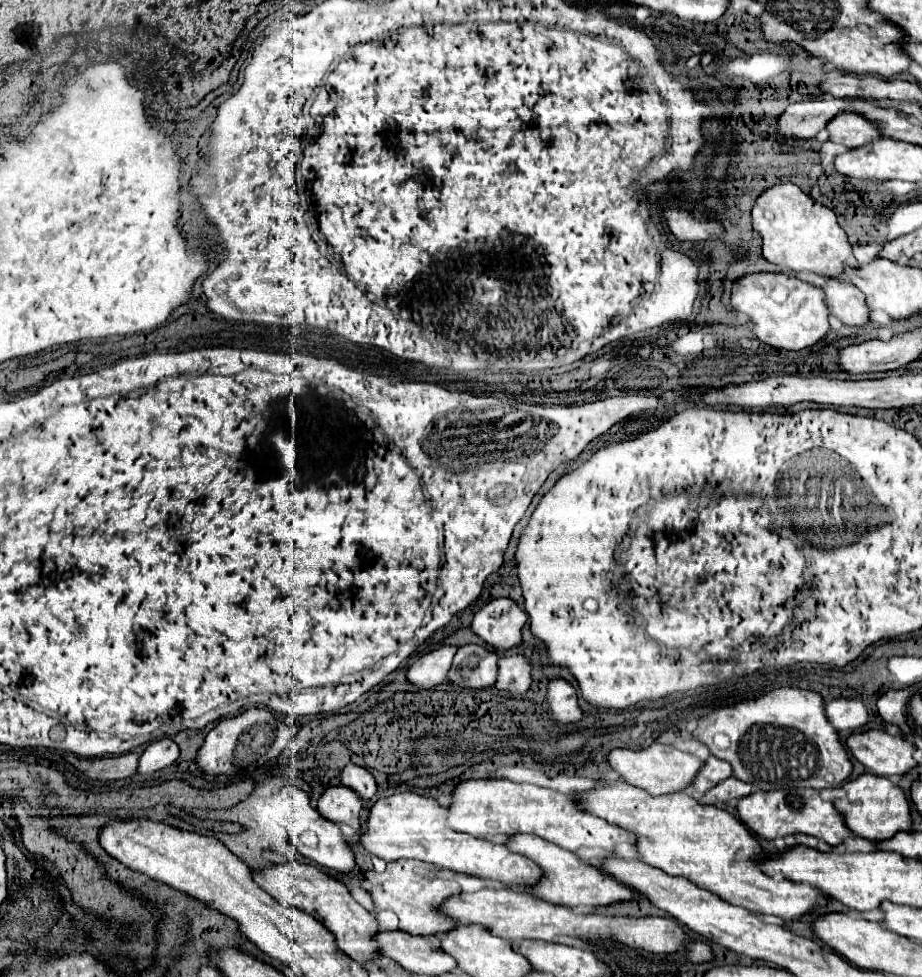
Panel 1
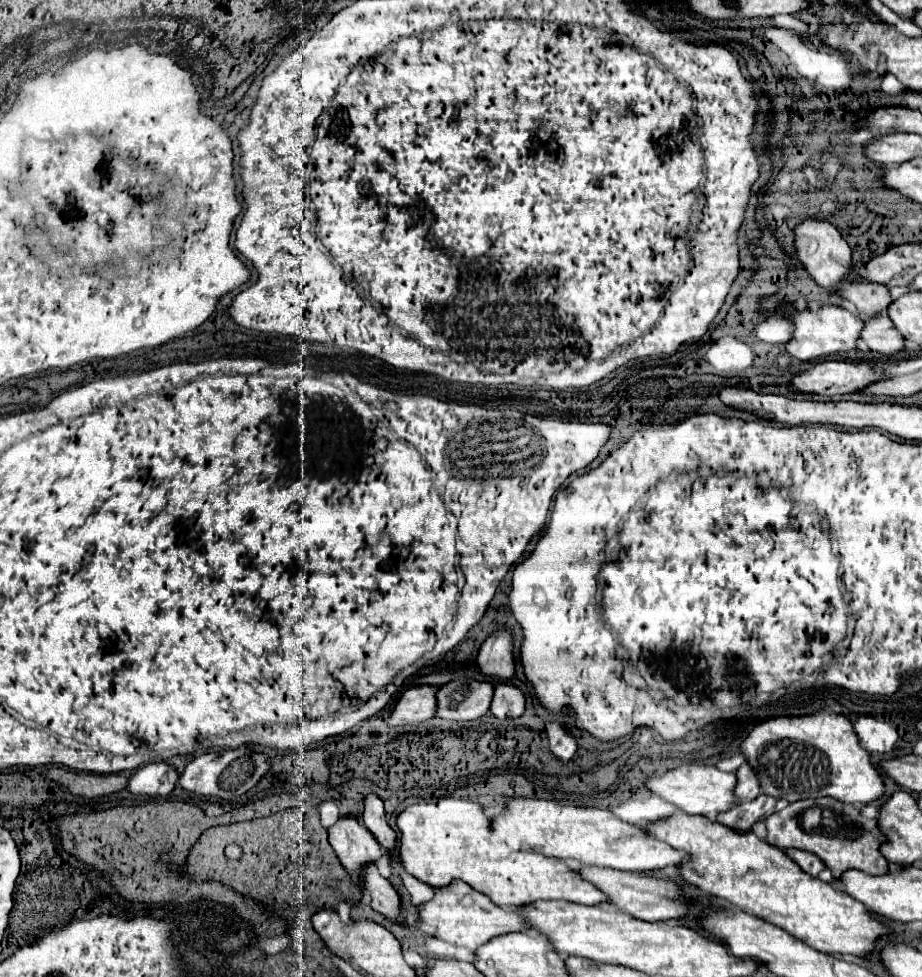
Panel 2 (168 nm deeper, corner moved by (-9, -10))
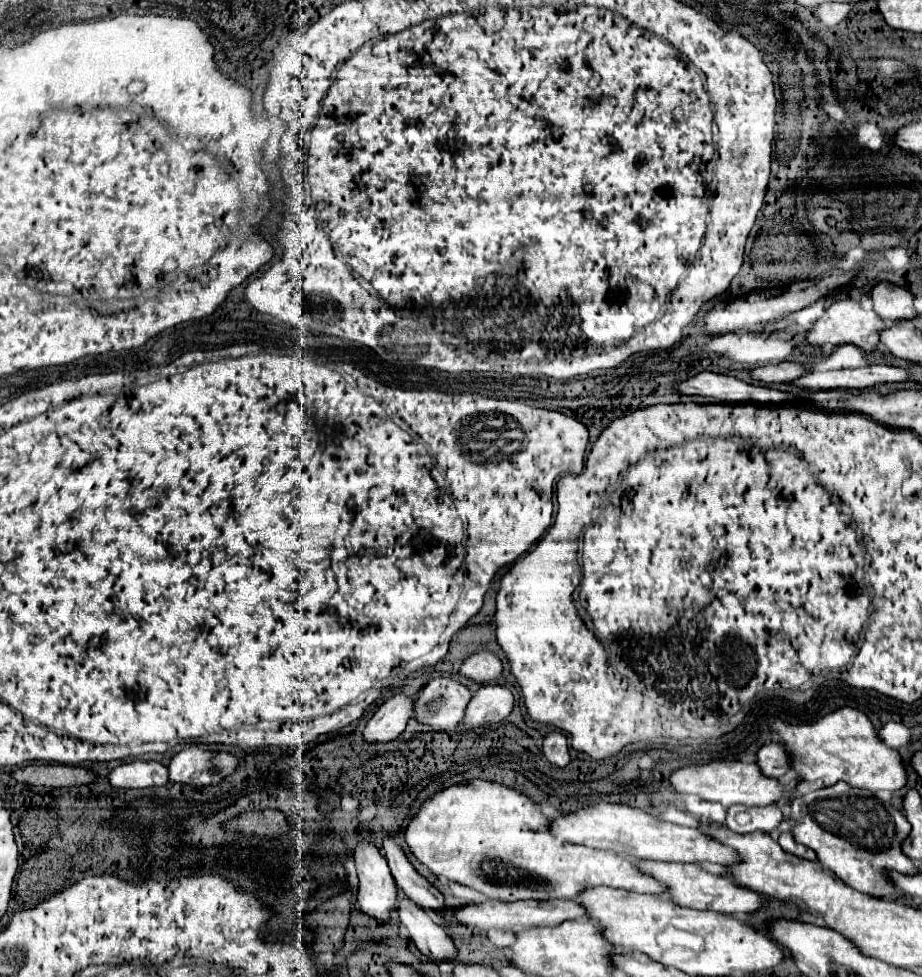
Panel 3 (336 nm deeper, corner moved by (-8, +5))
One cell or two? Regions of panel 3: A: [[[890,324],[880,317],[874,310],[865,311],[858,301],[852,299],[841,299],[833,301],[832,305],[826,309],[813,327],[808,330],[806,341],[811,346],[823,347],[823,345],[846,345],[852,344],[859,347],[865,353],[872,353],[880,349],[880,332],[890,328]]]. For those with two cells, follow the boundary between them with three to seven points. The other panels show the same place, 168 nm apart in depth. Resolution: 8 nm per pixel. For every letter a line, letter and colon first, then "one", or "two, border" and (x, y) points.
A: one

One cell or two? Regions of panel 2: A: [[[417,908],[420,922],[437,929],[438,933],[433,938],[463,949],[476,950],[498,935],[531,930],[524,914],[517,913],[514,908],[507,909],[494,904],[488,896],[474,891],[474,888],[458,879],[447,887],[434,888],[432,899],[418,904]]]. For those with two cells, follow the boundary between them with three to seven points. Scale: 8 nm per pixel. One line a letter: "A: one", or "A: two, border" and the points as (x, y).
A: one

